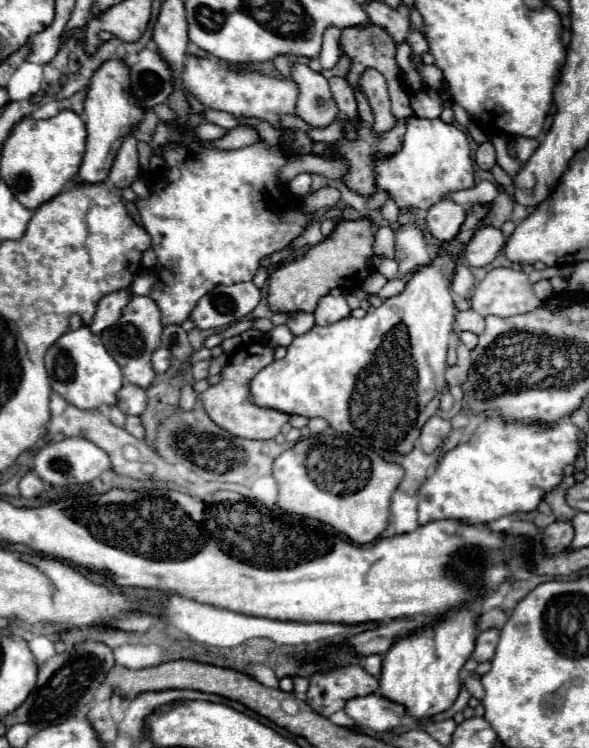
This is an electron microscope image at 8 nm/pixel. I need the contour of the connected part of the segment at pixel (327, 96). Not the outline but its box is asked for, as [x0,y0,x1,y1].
[291,64,339,128]

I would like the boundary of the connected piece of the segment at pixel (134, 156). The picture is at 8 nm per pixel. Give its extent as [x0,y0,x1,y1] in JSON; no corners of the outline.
[109,136,139,188]

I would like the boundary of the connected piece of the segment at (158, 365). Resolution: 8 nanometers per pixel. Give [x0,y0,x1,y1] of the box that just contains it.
[151,348,171,374]

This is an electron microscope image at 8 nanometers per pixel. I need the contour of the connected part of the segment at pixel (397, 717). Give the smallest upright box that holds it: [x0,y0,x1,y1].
[343,694,405,732]

